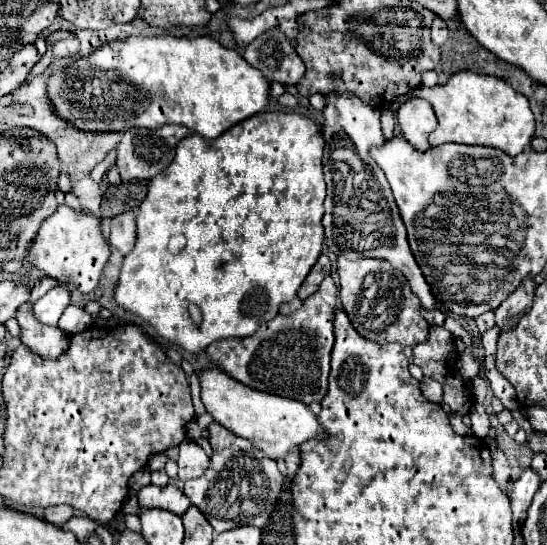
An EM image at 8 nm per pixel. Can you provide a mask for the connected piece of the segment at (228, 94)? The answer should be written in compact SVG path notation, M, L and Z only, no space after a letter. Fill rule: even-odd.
M131 35L125 39L113 39L105 45L101 45L99 49L95 49L91 55L87 57L79 57L79 59L69 59L63 65L63 71L59 71L59 75L51 75L51 79L47 81L47 99L51 99L51 103L55 103L55 113L63 115L63 119L71 119L71 123L75 123L75 127L79 127L81 131L127 131L131 127L147 127L147 129L159 129L163 125L175 123L175 125L183 125L189 127L189 131L203 135L205 139L215 139L219 137L223 131L227 131L229 127L233 127L235 123L265 111L267 107L267 99L269 99L269 81L255 69L249 67L249 63L233 49L225 49L219 45L217 39L213 37L173 37L173 35L163 35L163 37L141 37L141 35Z

